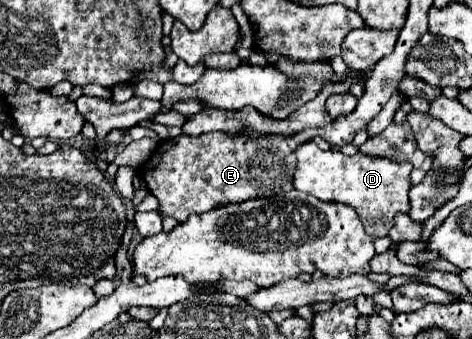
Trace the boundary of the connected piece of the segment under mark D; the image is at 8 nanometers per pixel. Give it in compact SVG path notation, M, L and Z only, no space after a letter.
M306 141L294 151L298 163L294 171L294 189L314 195L320 201L334 201L352 205L372 237L384 237L394 227L396 213L408 213L410 209L410 171L408 163L394 163L390 159L368 157L356 153L352 157L340 151L322 151L314 141Z

